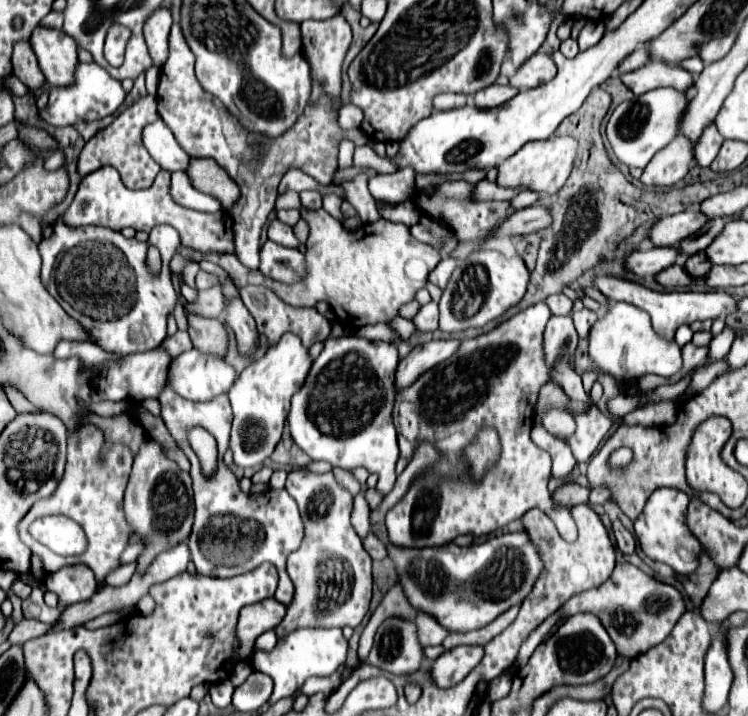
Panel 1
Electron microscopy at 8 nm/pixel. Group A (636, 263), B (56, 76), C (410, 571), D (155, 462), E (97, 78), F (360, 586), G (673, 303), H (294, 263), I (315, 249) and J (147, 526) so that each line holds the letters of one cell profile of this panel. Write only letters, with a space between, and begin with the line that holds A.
A
B
C
D J
E
F
G
H
I

